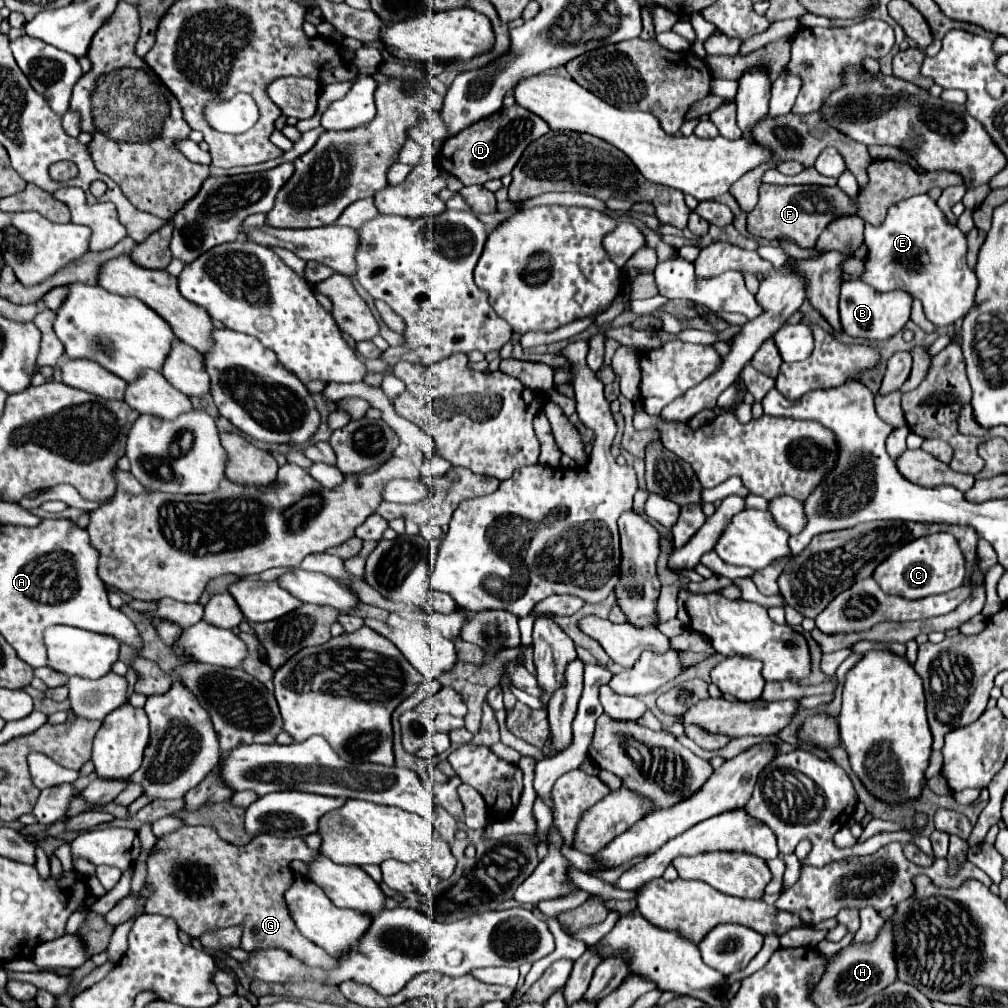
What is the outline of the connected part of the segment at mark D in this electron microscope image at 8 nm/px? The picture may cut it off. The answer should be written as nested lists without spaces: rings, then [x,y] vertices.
[[[519,104],[501,108],[489,118],[475,122],[471,128],[465,128],[457,136],[447,138],[441,150],[441,168],[457,176],[465,186],[485,184],[487,180],[511,174],[523,150],[549,130],[551,128],[547,126],[547,122],[543,122],[543,118],[531,114],[529,110],[523,110],[523,106]]]

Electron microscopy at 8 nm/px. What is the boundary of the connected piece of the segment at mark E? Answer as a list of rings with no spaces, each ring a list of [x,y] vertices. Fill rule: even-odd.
[[[917,194],[893,204],[883,226],[865,224],[865,246],[867,256],[863,272],[859,276],[841,274],[841,280],[859,278],[881,292],[905,290],[921,300],[927,320],[937,328],[955,324],[975,308],[979,280],[967,264],[965,234],[947,222],[937,202],[927,194]]]

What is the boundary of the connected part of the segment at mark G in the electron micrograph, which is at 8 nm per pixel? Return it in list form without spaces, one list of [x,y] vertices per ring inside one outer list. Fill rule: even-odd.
[[[185,826],[177,832],[165,834],[157,840],[159,852],[147,860],[147,882],[155,886],[155,894],[147,900],[147,914],[171,916],[183,932],[191,938],[201,938],[205,932],[215,932],[221,928],[243,924],[241,948],[247,952],[265,950],[265,948],[283,948],[291,956],[299,958],[305,966],[331,970],[337,966],[337,960],[331,958],[325,950],[307,940],[295,926],[289,908],[285,904],[285,892],[293,882],[291,860],[312,861],[317,852],[307,848],[303,838],[275,838],[275,836],[257,836],[245,846],[233,846],[217,836],[213,828],[207,826]]]

